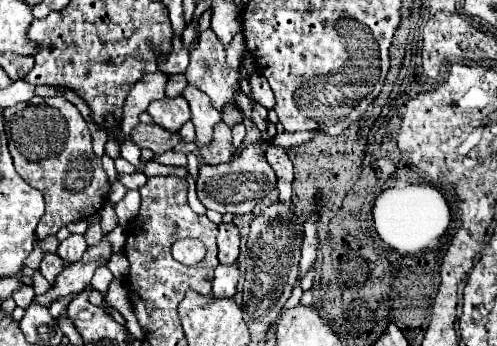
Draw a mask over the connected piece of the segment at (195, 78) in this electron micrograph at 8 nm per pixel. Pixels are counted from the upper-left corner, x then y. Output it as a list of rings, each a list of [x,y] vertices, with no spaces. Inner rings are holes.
[[[212,28],[200,32],[196,48],[190,50],[190,64],[184,76],[190,84],[206,92],[218,110],[234,102],[232,92],[238,86],[238,72],[226,66],[224,46],[218,42]]]

